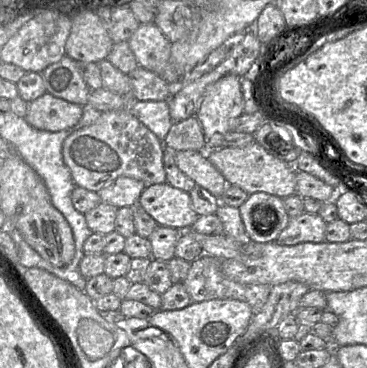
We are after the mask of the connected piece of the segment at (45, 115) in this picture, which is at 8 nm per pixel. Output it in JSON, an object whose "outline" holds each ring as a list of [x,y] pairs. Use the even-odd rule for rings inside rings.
{"outline":[[[45,93],[29,102],[25,120],[34,128],[58,132],[76,125],[82,118],[84,107]]]}

